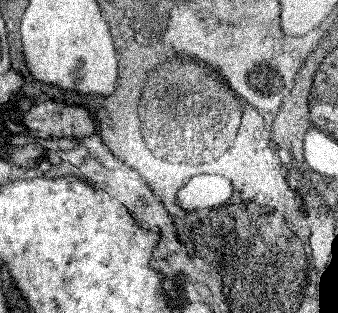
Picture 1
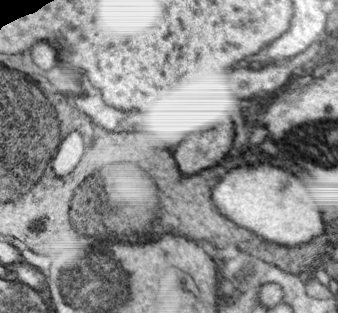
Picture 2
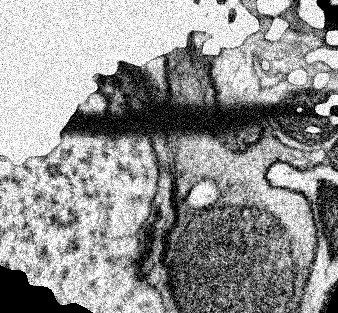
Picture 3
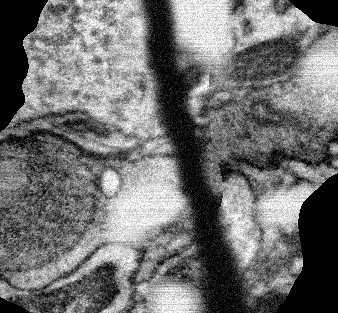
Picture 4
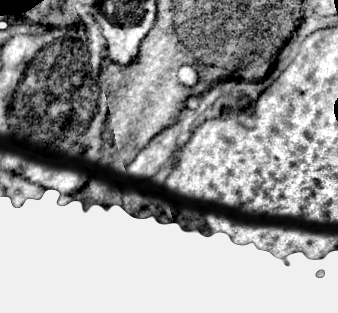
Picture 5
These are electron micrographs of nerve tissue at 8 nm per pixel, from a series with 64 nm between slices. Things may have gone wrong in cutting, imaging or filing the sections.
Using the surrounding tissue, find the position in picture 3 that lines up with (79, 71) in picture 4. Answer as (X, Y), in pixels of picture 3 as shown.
(98, 238)

